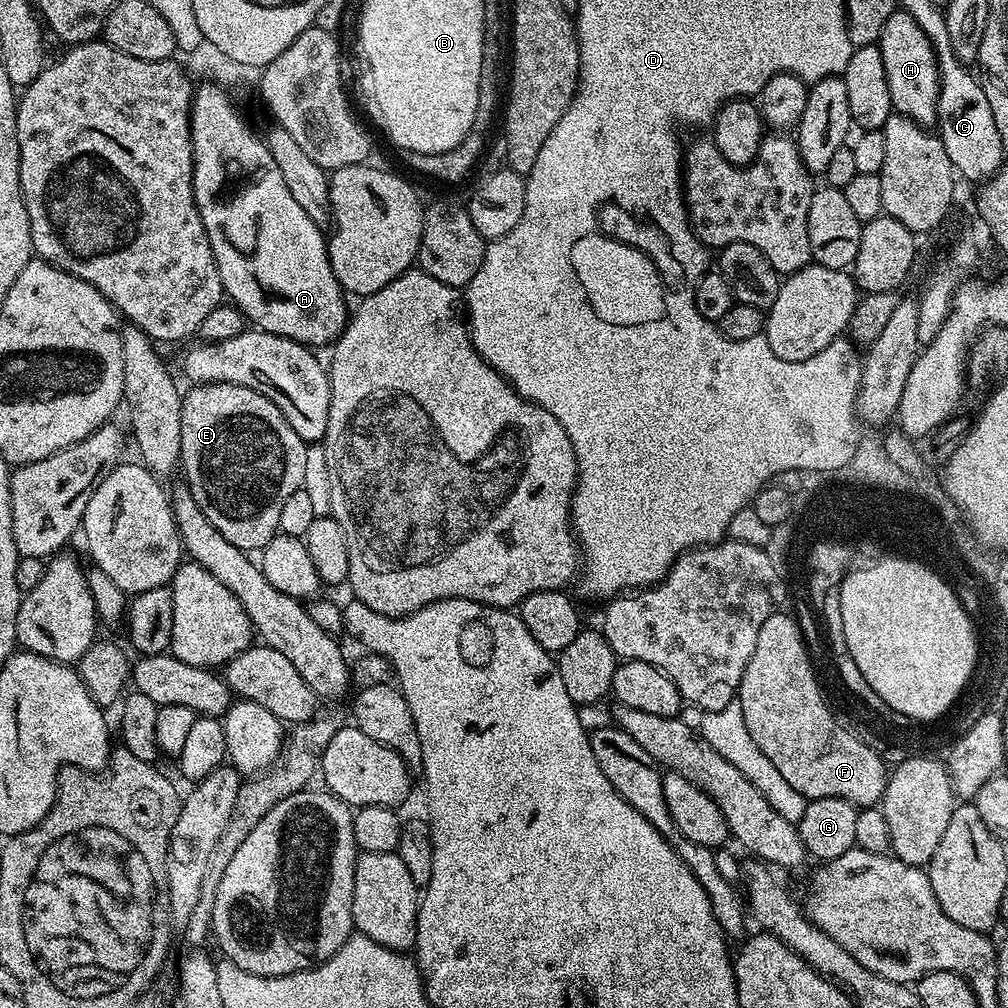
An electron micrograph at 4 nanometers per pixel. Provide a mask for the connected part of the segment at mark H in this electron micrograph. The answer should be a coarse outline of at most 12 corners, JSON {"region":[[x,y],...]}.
{"region":[[897,10],[878,47],[893,109],[935,125],[936,51],[922,26]]}

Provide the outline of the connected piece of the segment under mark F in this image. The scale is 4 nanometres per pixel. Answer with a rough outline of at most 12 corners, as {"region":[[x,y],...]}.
{"region":[[762,622],[738,699],[808,800],[883,801],[884,756],[834,715],[801,625]]}

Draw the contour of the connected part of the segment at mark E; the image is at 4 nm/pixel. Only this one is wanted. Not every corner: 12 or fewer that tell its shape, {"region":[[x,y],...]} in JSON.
{"region":[[258,390],[182,396],[180,464],[226,542],[265,548],[309,445]]}

